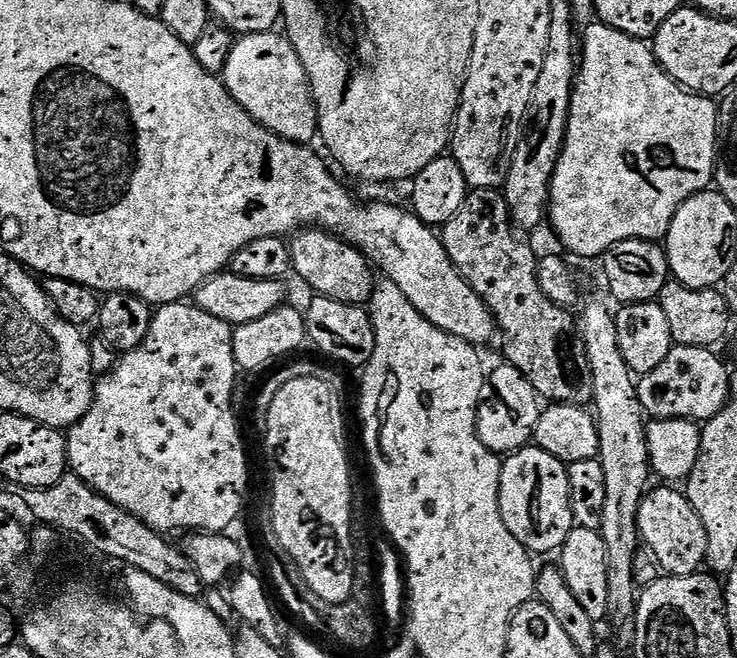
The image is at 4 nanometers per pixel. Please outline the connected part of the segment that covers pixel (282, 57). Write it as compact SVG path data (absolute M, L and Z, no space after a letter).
M273 30L240 36L230 50L230 58L224 67L222 79L232 99L238 101L258 123L266 126L274 134L292 140L295 144L311 145L317 139L316 104L312 101L312 91L308 85L306 70L302 70L302 62L294 46L288 41L287 35Z

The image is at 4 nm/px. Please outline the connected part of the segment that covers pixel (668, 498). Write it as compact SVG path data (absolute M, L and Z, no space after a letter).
M653 487L645 495L638 510L638 530L643 544L650 546L654 554L658 554L661 569L670 576L693 576L705 567L706 526L702 526L702 518L690 506L687 495L683 491L675 492L675 487Z

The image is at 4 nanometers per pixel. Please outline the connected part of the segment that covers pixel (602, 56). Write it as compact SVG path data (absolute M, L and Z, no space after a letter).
M593 22L582 32L582 55L578 60L576 83L572 89L572 105L568 115L568 129L564 139L564 149L556 163L552 179L552 197L548 203L547 219L552 220L556 236L576 256L603 257L618 242L623 240L651 240L660 242L667 237L668 227L674 214L691 196L705 191L713 183L716 174L716 157L720 139L720 114L715 99L698 96L689 92L681 84L675 84L664 73L663 66L656 61L656 54L645 41L635 40L632 36L614 30L609 24Z

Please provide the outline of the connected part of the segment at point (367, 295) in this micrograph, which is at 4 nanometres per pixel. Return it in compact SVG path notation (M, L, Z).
M304 230L291 241L292 272L300 275L315 295L334 298L338 302L367 305L372 298L374 269L367 258L345 240L319 230Z

